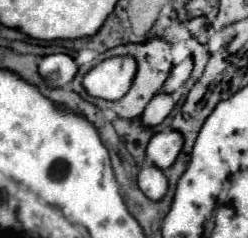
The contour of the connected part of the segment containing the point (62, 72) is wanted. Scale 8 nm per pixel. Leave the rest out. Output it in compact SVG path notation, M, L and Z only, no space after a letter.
M51 54L41 60L39 74L53 88L63 88L65 84L69 84L75 78L77 68L79 68L77 62L69 54Z

